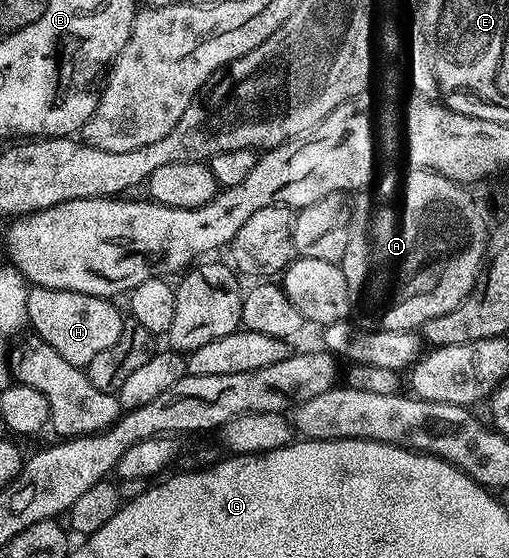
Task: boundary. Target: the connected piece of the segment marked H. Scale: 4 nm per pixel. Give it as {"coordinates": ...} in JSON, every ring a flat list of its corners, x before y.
{"coordinates":[[32,287,27,294,27,324,29,328,32,328,36,332,38,339,42,343,52,347,58,354,61,354,65,361,71,363,73,366,86,369,89,362,93,362,93,358,97,358,97,354,101,354,101,350,109,350,117,342,117,338,121,338,121,330,123,329,123,321,125,319,124,313,119,313,118,303,112,302,105,296,94,296,93,294,81,294,80,292,74,292,73,290,57,290,56,288,36,288]]}

